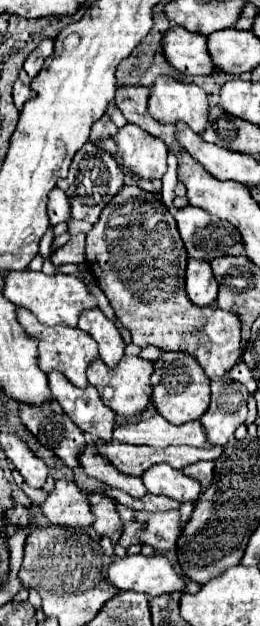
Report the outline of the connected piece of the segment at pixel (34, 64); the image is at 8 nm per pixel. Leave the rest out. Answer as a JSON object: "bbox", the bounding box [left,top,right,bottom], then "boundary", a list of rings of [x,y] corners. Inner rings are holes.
{"bbox":[24,39,54,79],"boundary":[[[46,39],[46,41],[42,41],[42,43],[28,55],[28,59],[26,59],[26,63],[24,63],[24,71],[28,73],[30,79],[34,79],[34,77],[42,71],[46,59],[52,55],[52,47],[54,47],[54,41],[52,41],[52,39]]]}

